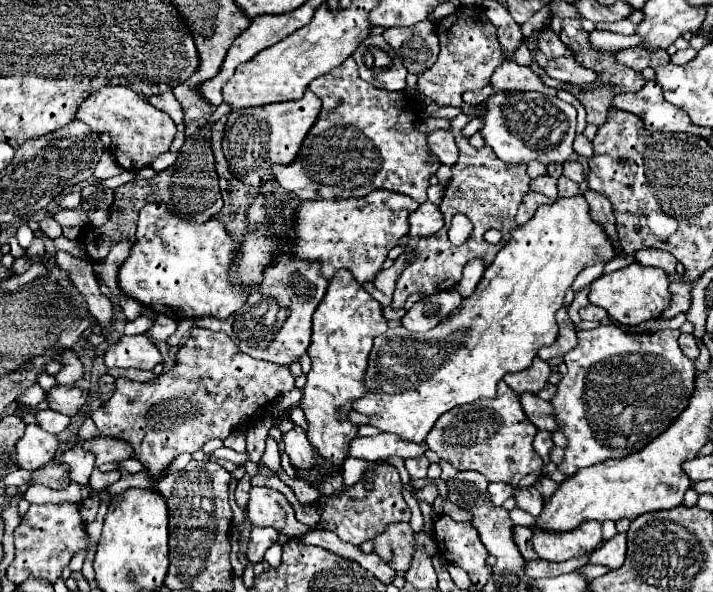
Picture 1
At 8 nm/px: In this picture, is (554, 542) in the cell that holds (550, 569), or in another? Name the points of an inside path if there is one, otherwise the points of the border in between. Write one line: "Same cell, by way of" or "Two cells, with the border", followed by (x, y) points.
Two cells, with the border (537, 558), (551, 562), (564, 562), (576, 557), (584, 556), (585, 554), (589, 554)

